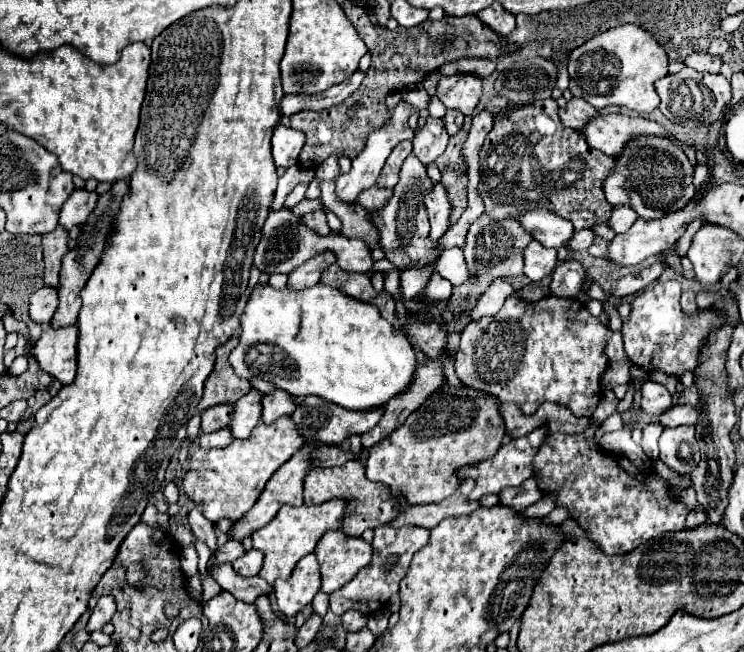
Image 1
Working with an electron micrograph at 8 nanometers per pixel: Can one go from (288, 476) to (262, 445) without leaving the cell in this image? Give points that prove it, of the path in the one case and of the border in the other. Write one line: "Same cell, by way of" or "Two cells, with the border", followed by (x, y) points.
Two cells, with the border (247, 512), (257, 502), (269, 479), (272, 479), (272, 476), (286, 462), (289, 462), (289, 459), (297, 451), (300, 451), (306, 442)

